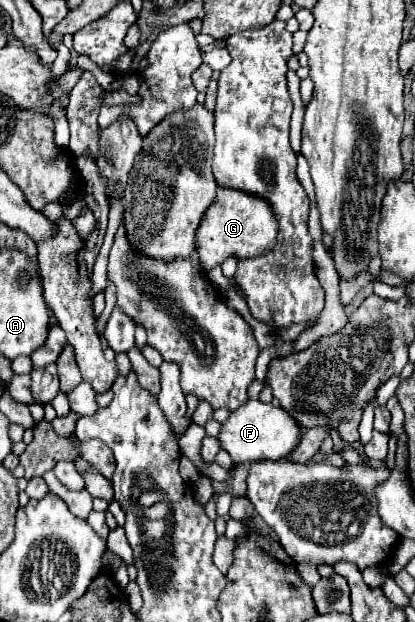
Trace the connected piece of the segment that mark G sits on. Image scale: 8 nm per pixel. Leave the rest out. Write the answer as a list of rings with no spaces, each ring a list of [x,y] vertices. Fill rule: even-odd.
[[[218,188],[214,204],[202,216],[202,224],[196,232],[196,252],[198,264],[204,272],[212,270],[214,266],[222,266],[222,262],[230,256],[236,260],[254,258],[266,254],[274,248],[278,234],[278,222],[270,212],[270,204],[258,196],[246,196],[244,192],[236,192],[230,188]]]

